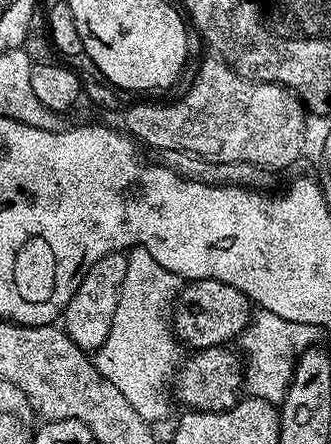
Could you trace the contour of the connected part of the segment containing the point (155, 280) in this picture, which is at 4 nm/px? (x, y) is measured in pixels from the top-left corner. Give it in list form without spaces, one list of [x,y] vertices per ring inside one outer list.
[[[141,245],[127,251],[128,269],[120,302],[104,345],[94,354],[97,368],[149,424],[165,418],[172,404],[169,384],[182,362],[181,343],[173,330],[173,309],[182,279],[164,268]]]

